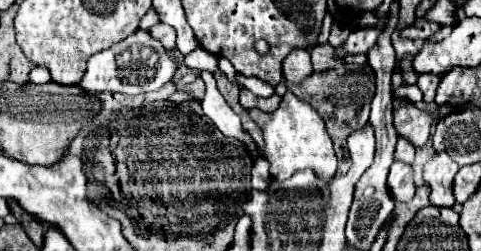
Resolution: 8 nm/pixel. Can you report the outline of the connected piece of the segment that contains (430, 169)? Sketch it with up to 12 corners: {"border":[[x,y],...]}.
{"border":[[437,152],[423,168],[433,206],[453,206],[459,166]]}

